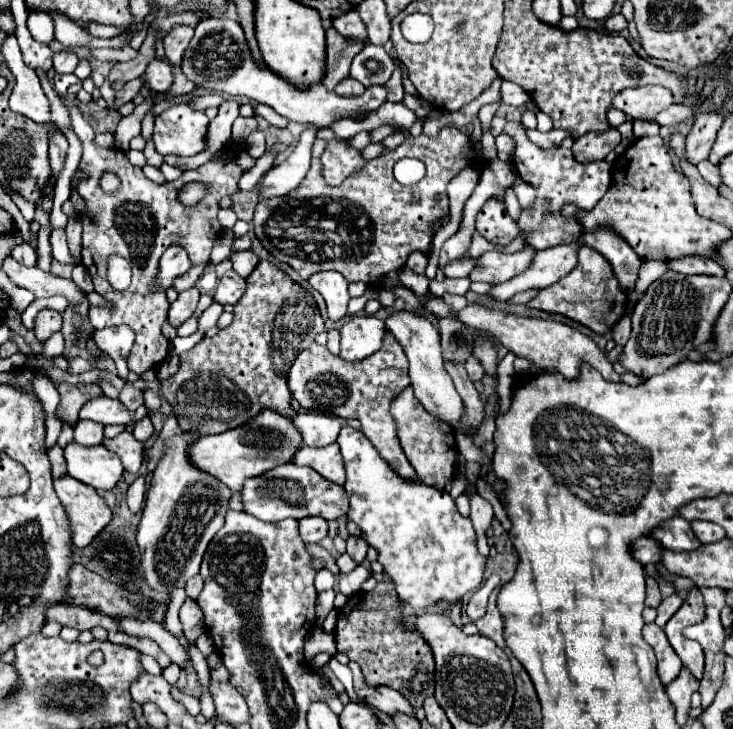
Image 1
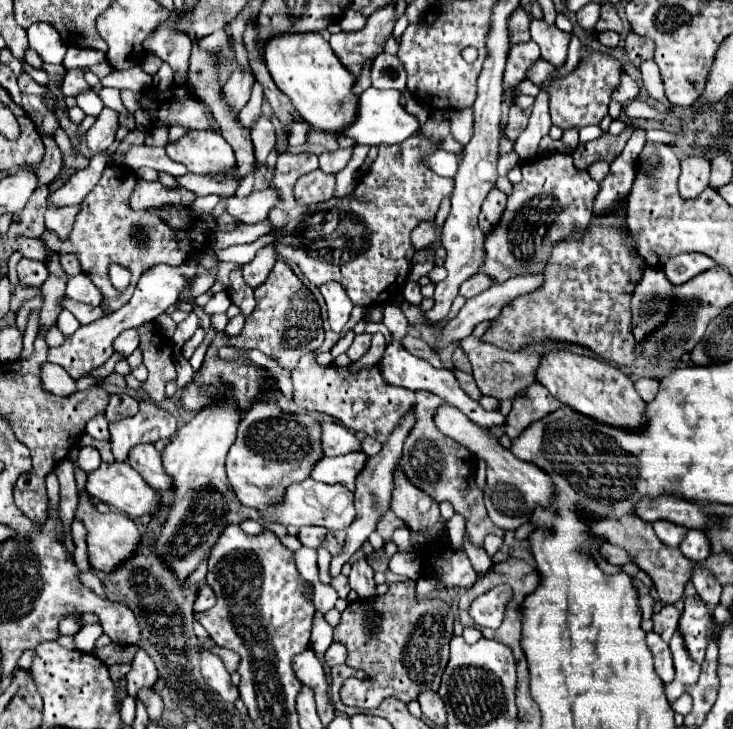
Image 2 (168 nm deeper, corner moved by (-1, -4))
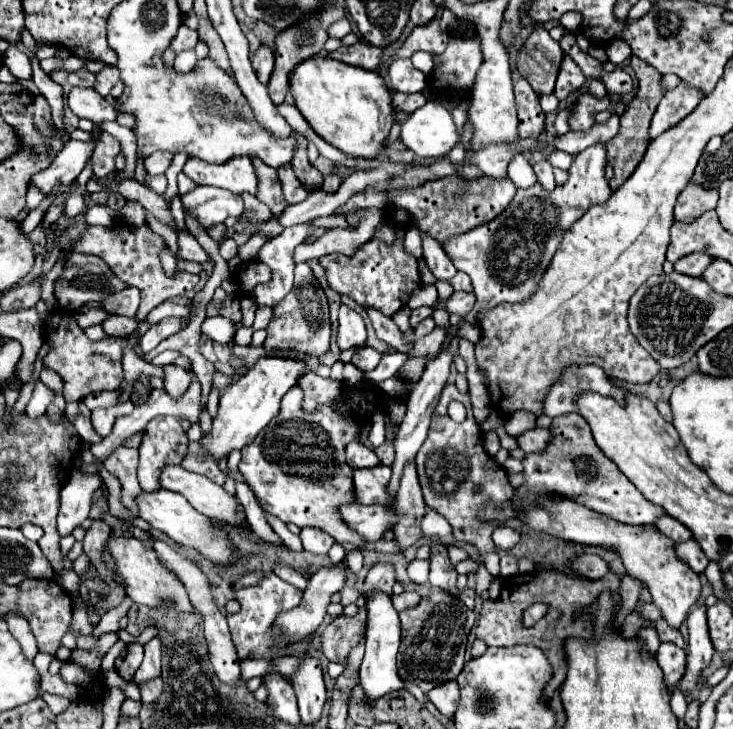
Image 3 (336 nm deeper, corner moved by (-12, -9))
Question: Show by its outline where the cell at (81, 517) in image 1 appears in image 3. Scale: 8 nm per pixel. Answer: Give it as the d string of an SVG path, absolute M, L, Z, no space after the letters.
M110 536L108 538L108 548L112 554L112 560L118 566L118 574L124 580L124 590L126 596L130 596L136 604L146 604L146 606L156 606L158 602L174 602L176 610L180 612L190 612L192 604L188 600L188 594L184 590L184 584L168 570L154 548L146 548L140 538L120 538L120 536Z

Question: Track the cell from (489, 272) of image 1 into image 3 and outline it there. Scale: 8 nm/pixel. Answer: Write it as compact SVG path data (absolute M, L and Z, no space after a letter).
M454 292L446 304L446 310L450 314L464 316L466 312L470 312L474 308L474 302L476 302L474 292Z

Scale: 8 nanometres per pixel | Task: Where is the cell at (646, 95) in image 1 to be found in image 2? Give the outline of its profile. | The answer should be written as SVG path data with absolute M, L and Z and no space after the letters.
M621 73L621 81L619 81L617 89L611 93L611 99L625 105L627 101L633 101L637 97L637 93L639 93L637 83L627 73Z

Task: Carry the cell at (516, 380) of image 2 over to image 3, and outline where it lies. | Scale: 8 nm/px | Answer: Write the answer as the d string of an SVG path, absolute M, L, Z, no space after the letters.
M584 364L584 366L566 366L550 392L544 398L544 414L546 416L560 416L566 412L578 412L574 400L582 390L594 390L604 396L616 398L620 404L624 402L624 390L614 386L606 374L594 366L594 364Z

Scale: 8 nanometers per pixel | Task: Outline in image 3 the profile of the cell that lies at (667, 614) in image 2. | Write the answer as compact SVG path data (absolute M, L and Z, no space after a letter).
M660 618L656 622L656 630L658 630L658 636L662 642L674 642L676 646L684 648L686 642L684 642L684 636L680 634L680 630L672 630L672 626L668 626L668 622L664 622L664 618Z

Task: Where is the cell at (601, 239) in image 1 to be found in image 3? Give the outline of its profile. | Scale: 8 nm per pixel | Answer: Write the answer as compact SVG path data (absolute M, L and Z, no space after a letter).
M680 82L672 92L666 92L656 108L654 118L652 118L652 124L648 130L650 140L654 140L662 132L670 130L680 120L684 120L698 106L698 102L702 98L704 98L702 92L698 92L692 86L686 86L684 82Z

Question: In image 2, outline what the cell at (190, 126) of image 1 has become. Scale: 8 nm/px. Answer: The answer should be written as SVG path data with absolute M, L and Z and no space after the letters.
M187 133L177 143L165 147L167 155L187 165L191 173L199 175L229 175L235 171L235 155L231 145L219 133Z

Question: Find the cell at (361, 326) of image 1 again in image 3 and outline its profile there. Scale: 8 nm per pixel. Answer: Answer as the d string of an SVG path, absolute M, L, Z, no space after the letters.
M364 346L364 350L358 350L358 352L354 354L352 362L354 362L354 366L358 366L362 372L372 370L372 368L376 368L378 362L380 362L380 352L374 350L374 348L370 348L370 346Z

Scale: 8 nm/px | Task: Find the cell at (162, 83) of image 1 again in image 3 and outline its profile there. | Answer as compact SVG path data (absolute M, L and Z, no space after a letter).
M188 50L188 52L180 52L174 60L174 70L178 74L188 74L192 68L196 66L196 54L194 50Z

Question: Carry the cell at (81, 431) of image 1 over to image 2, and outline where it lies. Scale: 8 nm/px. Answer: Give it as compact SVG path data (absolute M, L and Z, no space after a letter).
M81 447L79 449L79 457L77 457L77 467L83 469L85 473L95 471L101 465L101 457L97 453L97 449L93 447Z

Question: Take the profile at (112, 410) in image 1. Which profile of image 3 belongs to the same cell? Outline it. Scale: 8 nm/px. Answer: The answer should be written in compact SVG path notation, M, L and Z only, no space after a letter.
M156 416L148 422L148 430L142 434L140 442L140 462L138 480L142 490L158 490L158 474L166 464L180 464L188 446L186 432L182 430L178 418Z

